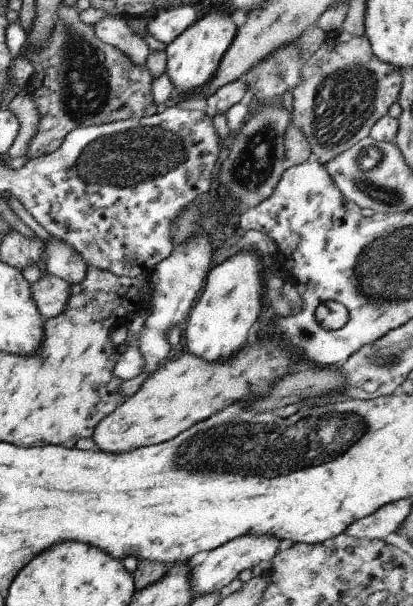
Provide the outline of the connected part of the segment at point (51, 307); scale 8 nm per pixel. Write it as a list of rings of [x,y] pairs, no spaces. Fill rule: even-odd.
[[[45,272],[30,284],[33,303],[44,320],[63,311],[69,295],[69,286],[64,279]]]

